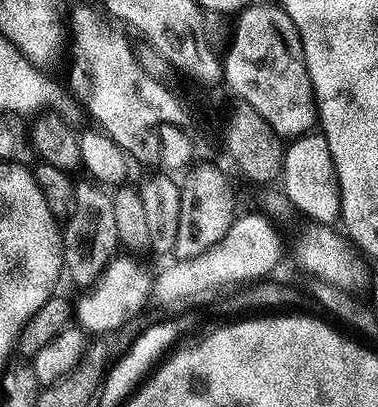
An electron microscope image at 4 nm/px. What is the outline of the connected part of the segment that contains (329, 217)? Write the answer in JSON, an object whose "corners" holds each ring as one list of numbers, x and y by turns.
{"corners":[[321,131,304,133,293,138,282,154,280,188,287,193,297,212,311,222,333,226,342,216,342,196,338,186,336,167,328,151,328,139]]}

